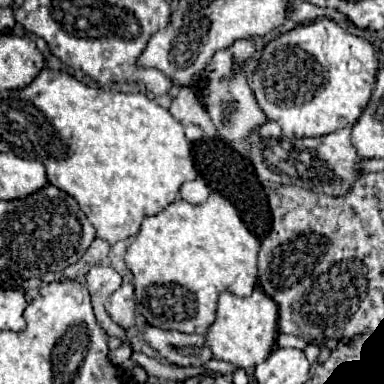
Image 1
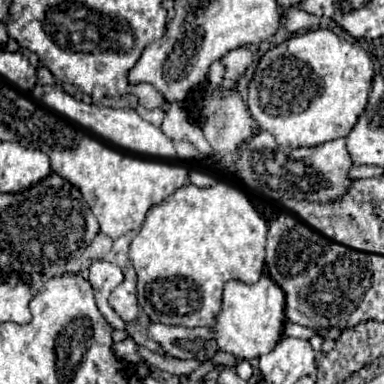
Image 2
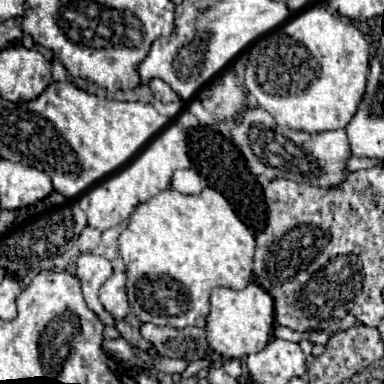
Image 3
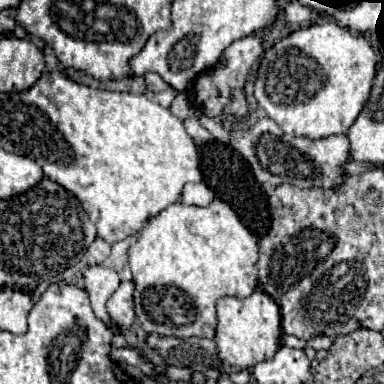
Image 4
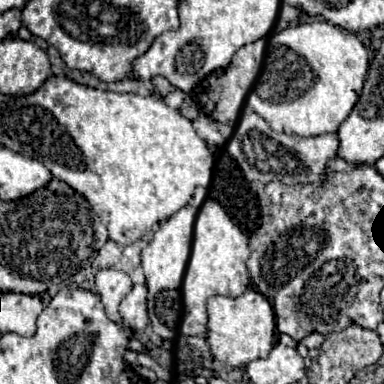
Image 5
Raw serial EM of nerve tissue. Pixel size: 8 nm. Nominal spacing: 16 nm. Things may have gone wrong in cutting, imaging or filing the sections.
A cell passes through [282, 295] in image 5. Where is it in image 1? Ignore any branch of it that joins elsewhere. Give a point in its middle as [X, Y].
[330, 259]

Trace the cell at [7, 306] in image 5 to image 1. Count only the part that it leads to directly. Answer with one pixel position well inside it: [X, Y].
[5, 309]

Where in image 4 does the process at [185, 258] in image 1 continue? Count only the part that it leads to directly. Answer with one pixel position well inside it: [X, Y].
[189, 258]

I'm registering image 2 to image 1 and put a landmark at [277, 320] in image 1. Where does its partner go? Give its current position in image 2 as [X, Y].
[283, 308]

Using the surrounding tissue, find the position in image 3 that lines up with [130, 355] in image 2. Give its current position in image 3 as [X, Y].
[122, 354]

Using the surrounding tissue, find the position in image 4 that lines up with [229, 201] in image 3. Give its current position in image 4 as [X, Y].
[234, 208]

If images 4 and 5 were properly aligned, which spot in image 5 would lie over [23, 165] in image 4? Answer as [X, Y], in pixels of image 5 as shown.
[31, 167]

